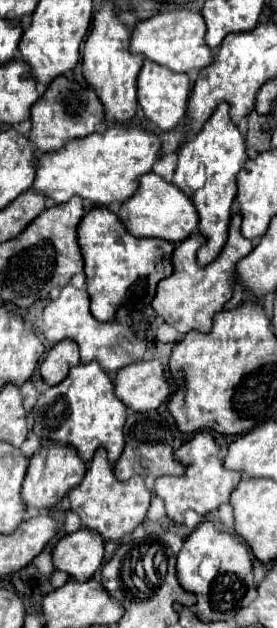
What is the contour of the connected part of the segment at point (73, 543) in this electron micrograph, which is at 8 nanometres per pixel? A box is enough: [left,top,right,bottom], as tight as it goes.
[53,529,105,581]

